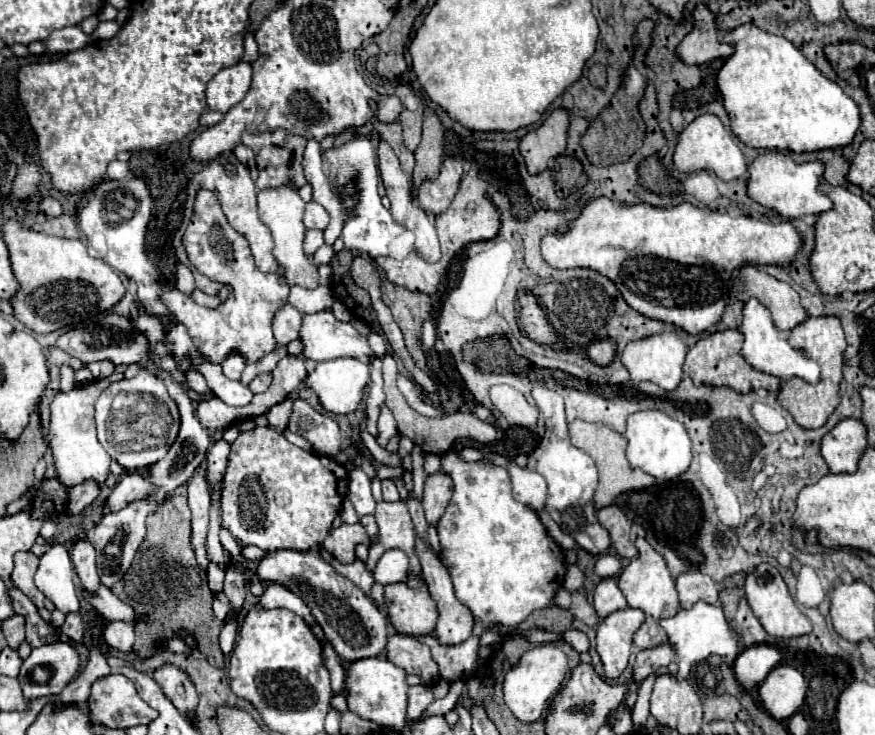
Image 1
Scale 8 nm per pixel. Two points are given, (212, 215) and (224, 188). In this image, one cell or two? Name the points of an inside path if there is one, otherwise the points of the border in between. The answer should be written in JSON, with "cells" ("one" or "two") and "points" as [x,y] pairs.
{"cells":"two","points":[[188,228],[194,215],[197,194],[201,190],[208,190],[216,194],[228,223],[236,230]]}

